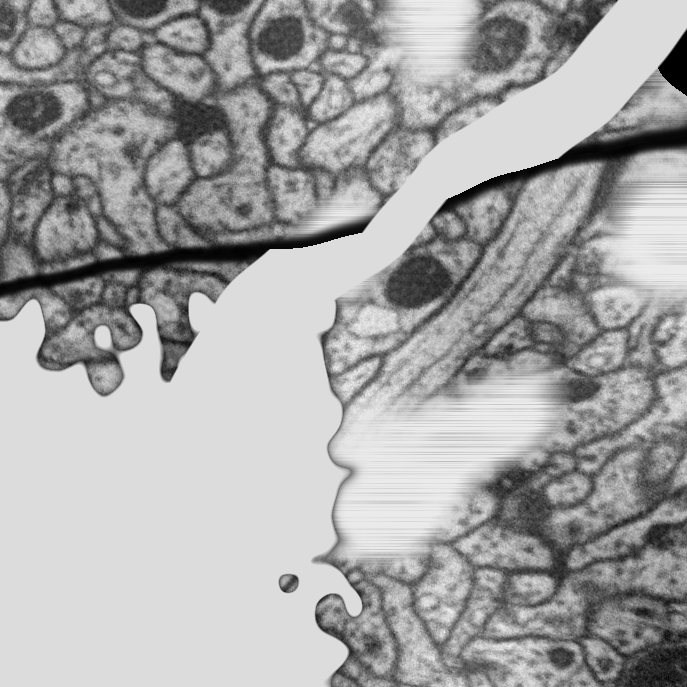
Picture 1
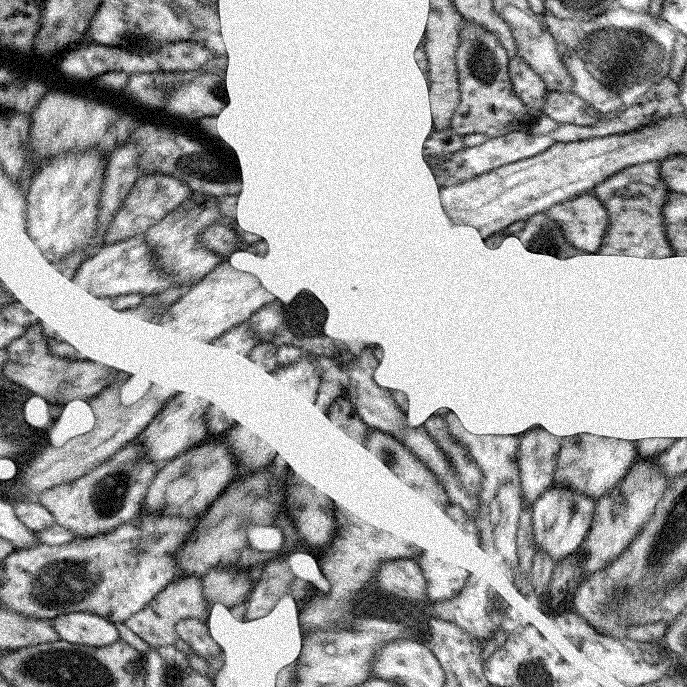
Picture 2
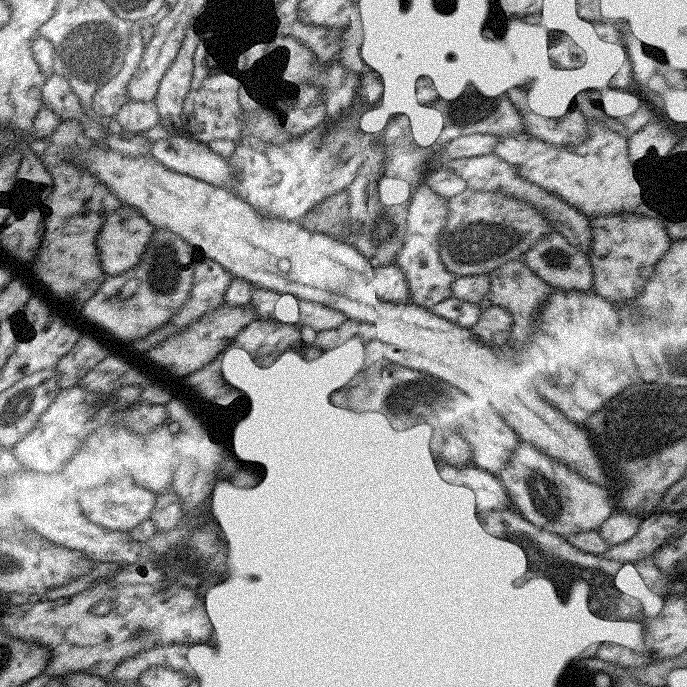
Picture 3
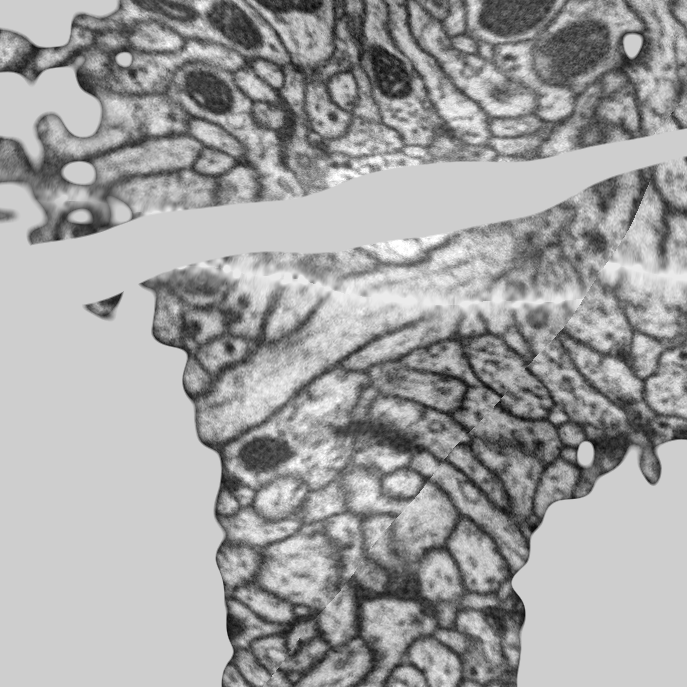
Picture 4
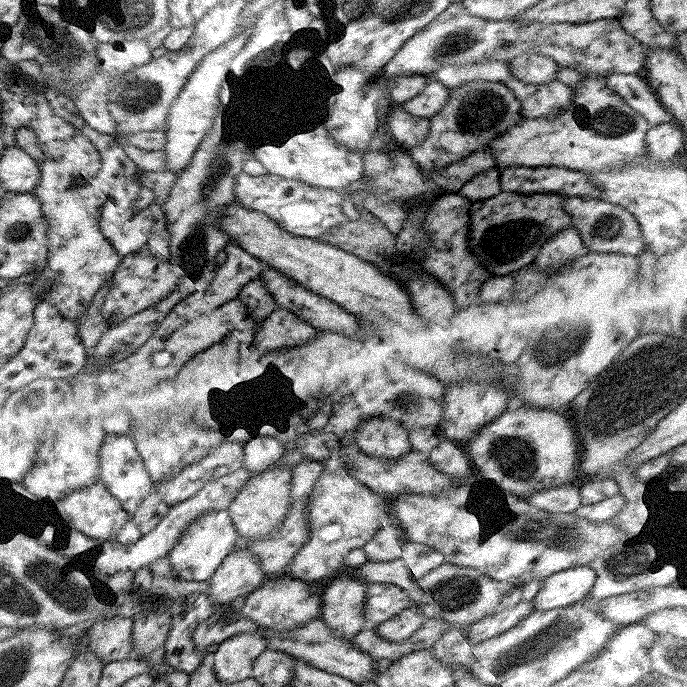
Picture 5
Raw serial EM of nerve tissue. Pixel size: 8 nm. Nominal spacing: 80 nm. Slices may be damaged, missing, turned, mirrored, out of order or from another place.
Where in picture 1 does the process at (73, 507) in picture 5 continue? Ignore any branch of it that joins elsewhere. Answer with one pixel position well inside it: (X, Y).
(69, 224)

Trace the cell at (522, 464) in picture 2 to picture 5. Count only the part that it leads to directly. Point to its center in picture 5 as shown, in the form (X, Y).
(121, 469)

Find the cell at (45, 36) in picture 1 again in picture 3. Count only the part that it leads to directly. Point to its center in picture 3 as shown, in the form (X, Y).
(162, 681)

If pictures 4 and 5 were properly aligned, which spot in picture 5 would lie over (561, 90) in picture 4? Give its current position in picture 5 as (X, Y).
(93, 104)

